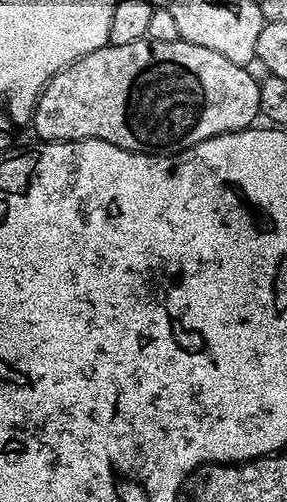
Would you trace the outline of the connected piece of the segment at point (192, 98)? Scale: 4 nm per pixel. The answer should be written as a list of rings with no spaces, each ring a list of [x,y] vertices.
[[[144,39],[137,43],[121,43],[103,45],[97,51],[77,59],[69,67],[65,67],[54,77],[40,93],[35,101],[35,111],[31,115],[30,128],[35,128],[40,142],[49,141],[80,141],[81,139],[101,139],[105,143],[113,143],[113,147],[121,147],[125,151],[134,153],[154,153],[156,151],[178,151],[188,149],[205,139],[213,139],[213,135],[225,135],[233,131],[250,129],[256,124],[255,117],[260,116],[259,112],[259,81],[251,74],[250,68],[233,63],[225,59],[225,55],[217,55],[217,51],[209,51],[209,47],[197,47],[197,43],[188,41],[170,41],[161,43]]]

